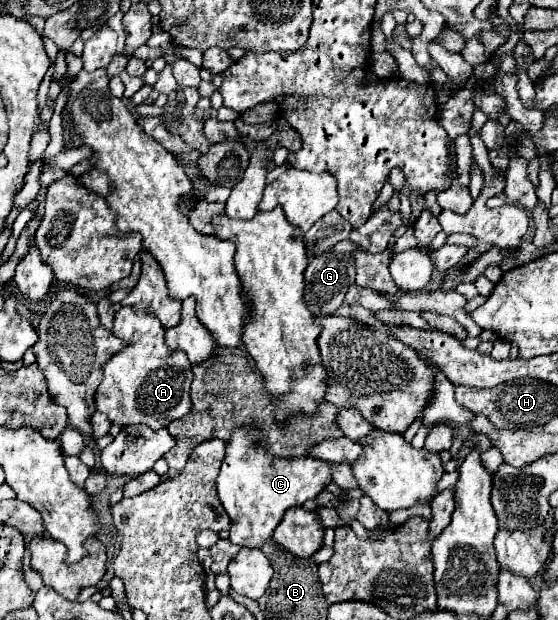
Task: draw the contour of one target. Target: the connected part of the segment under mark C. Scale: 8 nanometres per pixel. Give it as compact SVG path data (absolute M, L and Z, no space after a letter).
M248 428L234 430L228 442L224 464L216 480L218 498L232 520L230 542L244 548L260 548L272 538L274 528L280 524L288 508L302 506L306 500L316 498L328 482L330 482L328 462L308 456L278 460L276 456L264 452L258 440L258 432Z

